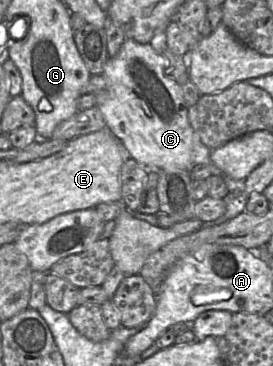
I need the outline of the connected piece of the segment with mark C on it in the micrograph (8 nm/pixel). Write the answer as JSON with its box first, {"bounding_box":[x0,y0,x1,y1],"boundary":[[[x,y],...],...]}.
{"bounding_box":[96,39,194,172],"boundary":[[[125,39],[119,53],[109,58],[101,74],[106,88],[97,93],[96,107],[102,112],[106,127],[122,142],[129,157],[148,170],[176,172],[191,171],[194,167],[192,156],[193,129],[188,120],[188,108],[182,86],[166,74],[165,58],[151,43],[139,43]]]}

